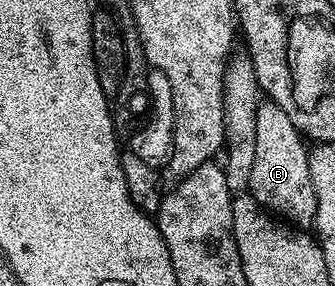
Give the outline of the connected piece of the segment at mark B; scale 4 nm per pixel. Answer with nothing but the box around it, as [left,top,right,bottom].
[249,102,317,229]

